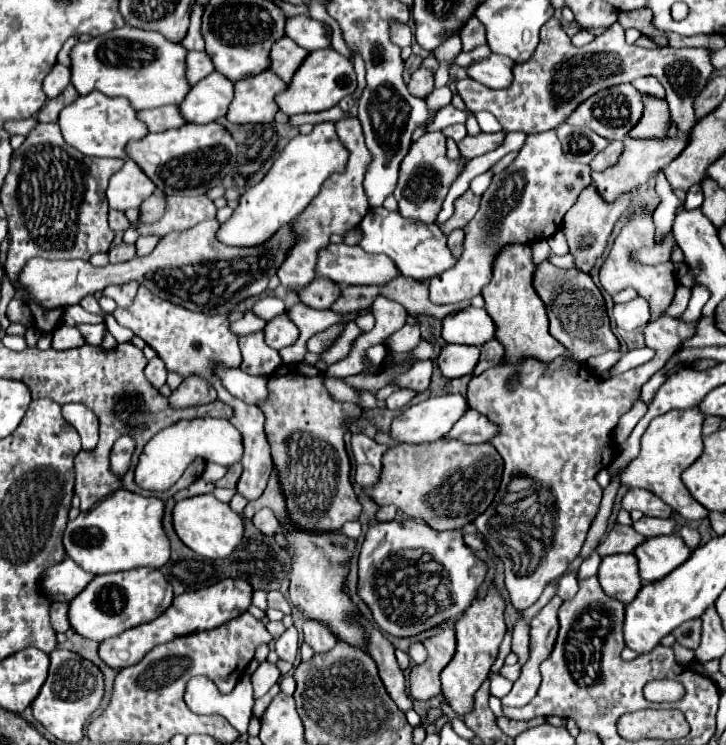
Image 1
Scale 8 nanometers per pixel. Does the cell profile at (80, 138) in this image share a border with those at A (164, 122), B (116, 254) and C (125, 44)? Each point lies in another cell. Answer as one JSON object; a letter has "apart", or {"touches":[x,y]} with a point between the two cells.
{"A":{"touches":[142,122]},"B":"apart","C":{"touches":[112,96]}}

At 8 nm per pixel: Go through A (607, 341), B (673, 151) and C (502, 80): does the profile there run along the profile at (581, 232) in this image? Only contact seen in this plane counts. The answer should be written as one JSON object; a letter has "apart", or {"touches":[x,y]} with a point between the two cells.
{"A":{"touches":[581,270]},"B":{"touches":[602,196]},"C":"apart"}

